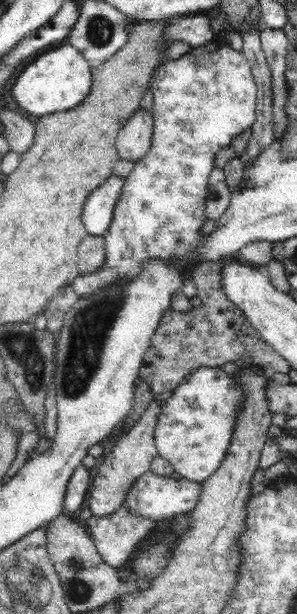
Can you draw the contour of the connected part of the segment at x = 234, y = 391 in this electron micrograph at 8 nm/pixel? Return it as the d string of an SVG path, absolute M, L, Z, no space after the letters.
M197 368L183 378L171 392L169 400L159 408L155 424L155 446L183 480L197 484L207 482L223 462L233 430L237 424L237 410L245 404L245 392L239 382L221 368Z

